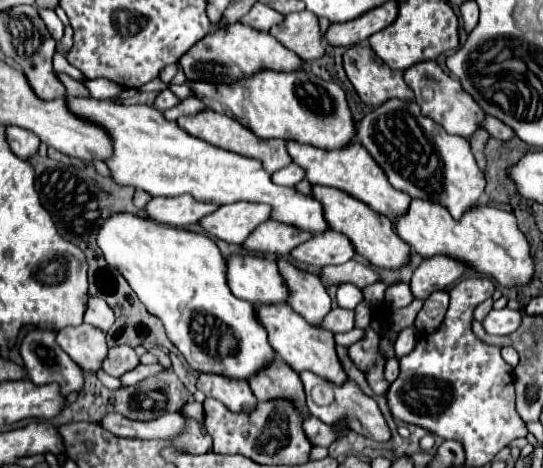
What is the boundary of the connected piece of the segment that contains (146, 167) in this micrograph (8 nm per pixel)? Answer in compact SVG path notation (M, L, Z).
M66 96L72 112L86 120L94 120L102 124L108 132L110 138L114 140L114 156L106 160L108 168L112 170L114 182L122 186L134 186L146 190L150 196L182 196L190 194L196 200L204 200L216 206L222 204L232 204L232 202L254 202L254 204L268 204L272 206L270 220L282 222L288 226L294 226L298 230L304 230L308 234L324 234L330 230L326 218L324 218L324 208L322 202L318 202L312 196L300 194L296 188L286 188L278 186L272 182L272 176L264 172L262 164L254 158L244 158L240 154L232 154L228 150L220 150L208 142L202 142L200 138L190 136L186 130L182 130L176 122L166 120L156 108L144 106L144 104L134 104L134 106L124 106L120 102L112 100L96 100L96 98L70 98Z

